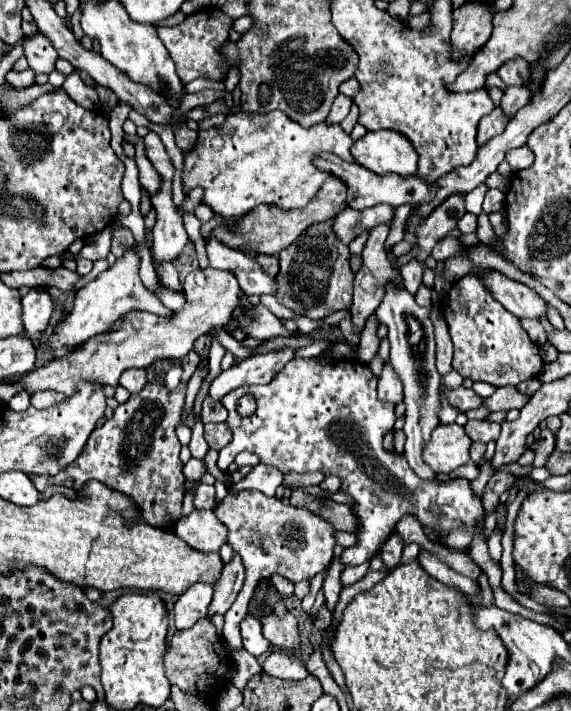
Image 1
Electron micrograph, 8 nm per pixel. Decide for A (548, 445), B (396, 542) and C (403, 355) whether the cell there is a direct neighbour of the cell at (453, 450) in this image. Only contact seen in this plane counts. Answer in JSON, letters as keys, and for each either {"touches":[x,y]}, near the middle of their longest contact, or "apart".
{"A":"apart","B":"apart","C":{"touches":[423,450]}}

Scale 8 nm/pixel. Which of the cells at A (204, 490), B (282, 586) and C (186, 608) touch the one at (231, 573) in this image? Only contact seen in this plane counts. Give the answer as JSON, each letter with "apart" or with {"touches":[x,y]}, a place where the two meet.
{"A":"apart","B":"apart","C":{"touches":[211,600]}}

